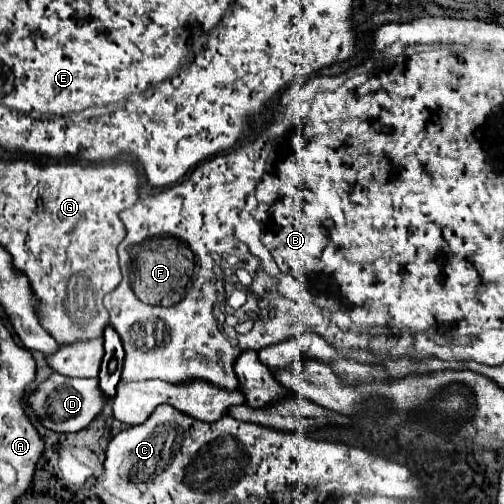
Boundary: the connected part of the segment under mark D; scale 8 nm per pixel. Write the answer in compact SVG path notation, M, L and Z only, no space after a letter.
M55 372L47 382L27 396L27 406L33 412L33 418L41 418L47 428L55 432L79 432L101 414L109 400L111 398L101 398L101 390L97 390L97 378L65 378L63 374Z

